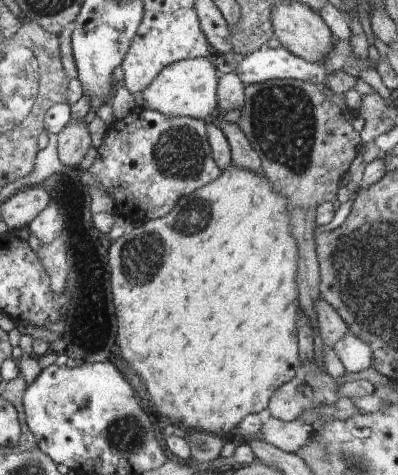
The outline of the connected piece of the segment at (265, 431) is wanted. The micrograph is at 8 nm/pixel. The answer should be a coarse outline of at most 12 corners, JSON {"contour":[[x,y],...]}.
{"contour":[[264,416],[260,438],[288,454],[306,445],[314,428],[302,419]]}

